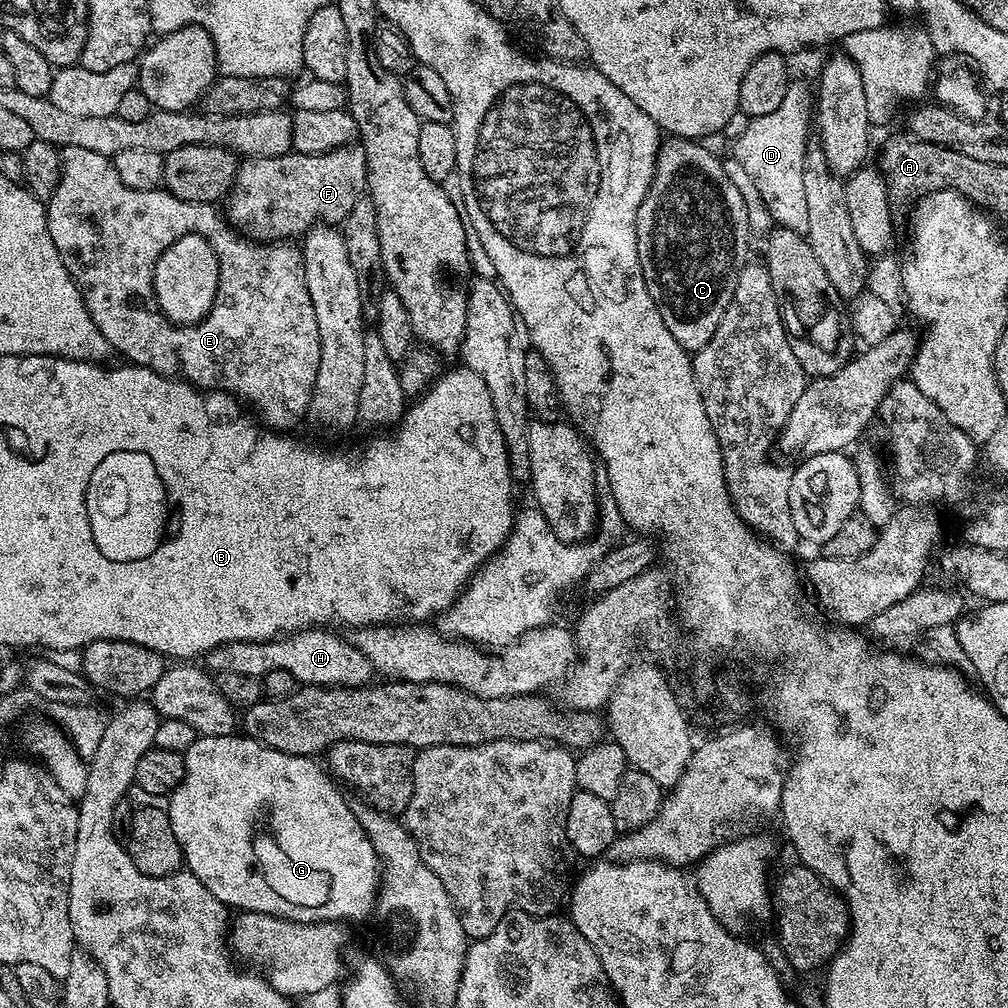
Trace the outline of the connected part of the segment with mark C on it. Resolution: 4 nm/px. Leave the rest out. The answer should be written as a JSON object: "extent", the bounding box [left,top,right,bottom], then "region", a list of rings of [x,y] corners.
{"extent":[636,138,750,354],"region":[[[668,138],[660,145],[660,153],[656,156],[656,173],[652,179],[650,190],[646,198],[642,198],[642,206],[638,206],[636,215],[636,241],[638,242],[638,258],[642,266],[642,274],[646,286],[650,290],[650,298],[658,306],[662,314],[662,322],[666,322],[666,330],[678,338],[678,342],[689,354],[694,354],[706,342],[714,338],[714,330],[718,330],[718,322],[722,322],[722,314],[726,314],[726,306],[730,306],[730,298],[734,298],[734,286],[738,286],[738,274],[742,274],[744,265],[749,263],[748,256],[748,236],[750,229],[748,227],[748,215],[746,214],[746,202],[742,202],[742,194],[738,194],[734,182],[726,178],[726,170],[723,163],[710,150],[704,148],[703,143],[686,140],[683,138]]]}

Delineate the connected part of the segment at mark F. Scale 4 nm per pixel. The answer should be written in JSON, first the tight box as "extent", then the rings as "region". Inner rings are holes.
{"extent":[226,146,368,242],"region":[[[359,146],[336,148],[322,154],[287,152],[274,158],[249,156],[239,161],[232,191],[226,197],[226,219],[242,236],[257,242],[292,242],[318,224],[343,225],[346,214],[366,194],[368,163],[364,149]]]}

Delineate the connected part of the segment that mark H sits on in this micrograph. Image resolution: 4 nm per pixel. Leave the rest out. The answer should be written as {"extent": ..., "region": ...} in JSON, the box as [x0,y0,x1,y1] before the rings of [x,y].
{"extent":[206,627,373,688],"region":[[[323,627],[294,632],[275,640],[247,640],[218,646],[208,653],[206,664],[213,673],[229,672],[262,678],[267,672],[286,672],[297,685],[317,688],[361,687],[373,679],[372,663],[359,648]]]}

